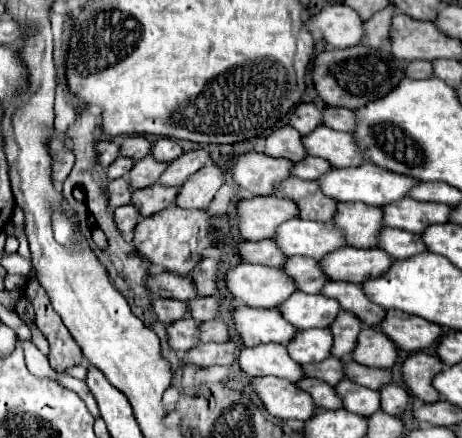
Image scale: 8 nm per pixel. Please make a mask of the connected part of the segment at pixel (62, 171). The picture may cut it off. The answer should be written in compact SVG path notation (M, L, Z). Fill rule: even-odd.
M52 137L48 141L48 153L52 157L52 179L54 181L64 181L74 167L74 153L70 151L70 149L74 149L74 143L68 137L64 137L64 143L66 145L62 145L62 141L58 141L58 137Z

